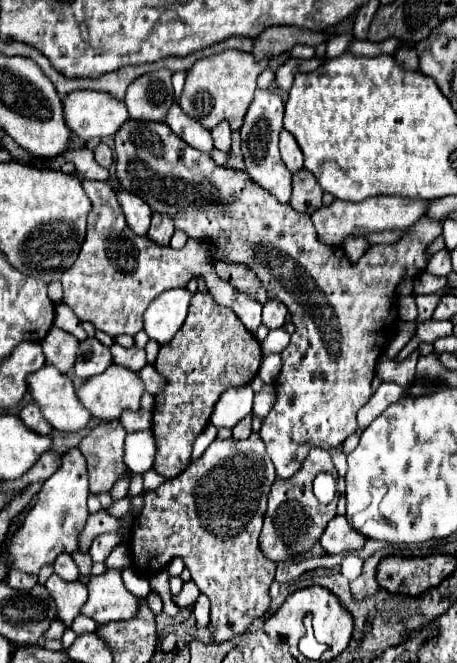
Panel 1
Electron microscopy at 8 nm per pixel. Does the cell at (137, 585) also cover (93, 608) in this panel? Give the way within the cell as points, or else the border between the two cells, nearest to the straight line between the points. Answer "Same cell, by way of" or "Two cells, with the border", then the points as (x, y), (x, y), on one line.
Two cells, with the border (121, 569), (125, 587), (132, 594), (134, 594), (134, 596), (138, 596), (138, 598), (140, 598)

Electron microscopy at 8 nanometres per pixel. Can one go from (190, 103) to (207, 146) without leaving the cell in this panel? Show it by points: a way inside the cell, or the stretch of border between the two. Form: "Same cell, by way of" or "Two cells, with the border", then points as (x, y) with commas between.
Two cells, with the border (177, 101), (181, 110), (187, 116), (194, 118), (197, 122), (201, 123), (201, 126), (211, 131)

